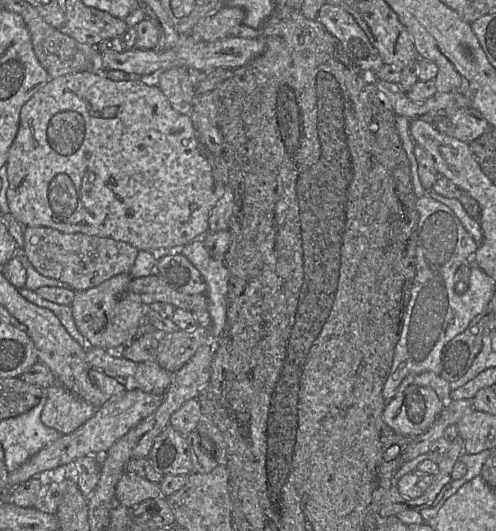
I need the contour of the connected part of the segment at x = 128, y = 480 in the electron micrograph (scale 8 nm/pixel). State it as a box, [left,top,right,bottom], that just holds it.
[115,472,162,508]

